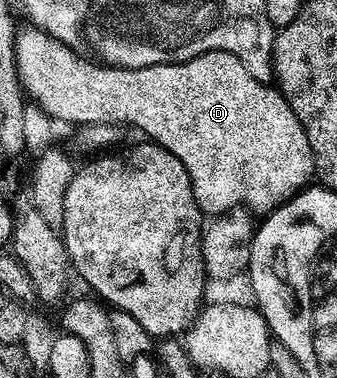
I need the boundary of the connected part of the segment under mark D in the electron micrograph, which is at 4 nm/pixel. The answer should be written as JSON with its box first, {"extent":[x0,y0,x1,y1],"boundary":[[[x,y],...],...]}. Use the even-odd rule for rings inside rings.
{"extent":[16,31,313,214],"boundary":[[[21,31],[16,37],[17,73],[31,103],[46,110],[46,114],[59,123],[61,120],[64,124],[79,126],[129,124],[145,132],[151,143],[170,150],[170,154],[186,166],[201,213],[219,214],[227,208],[243,206],[253,213],[267,214],[301,191],[311,181],[308,179],[313,179],[310,142],[294,110],[290,110],[282,93],[272,84],[258,82],[234,54],[207,52],[186,62],[145,68],[95,68],[79,60],[59,39],[47,40],[44,34],[32,32]]]}

